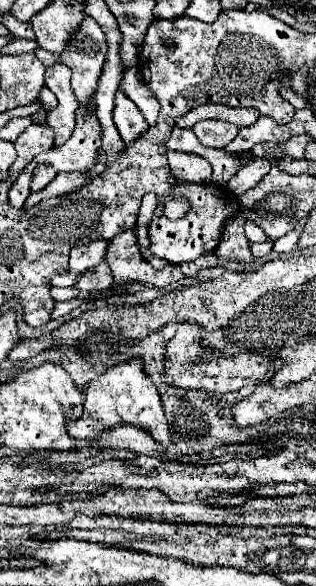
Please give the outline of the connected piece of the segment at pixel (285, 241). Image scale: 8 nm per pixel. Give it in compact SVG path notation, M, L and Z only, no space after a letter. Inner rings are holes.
M292 230L292 232L286 234L284 238L278 238L278 240L274 242L274 252L278 252L278 254L288 254L288 252L296 246L298 236L300 236L300 230Z

